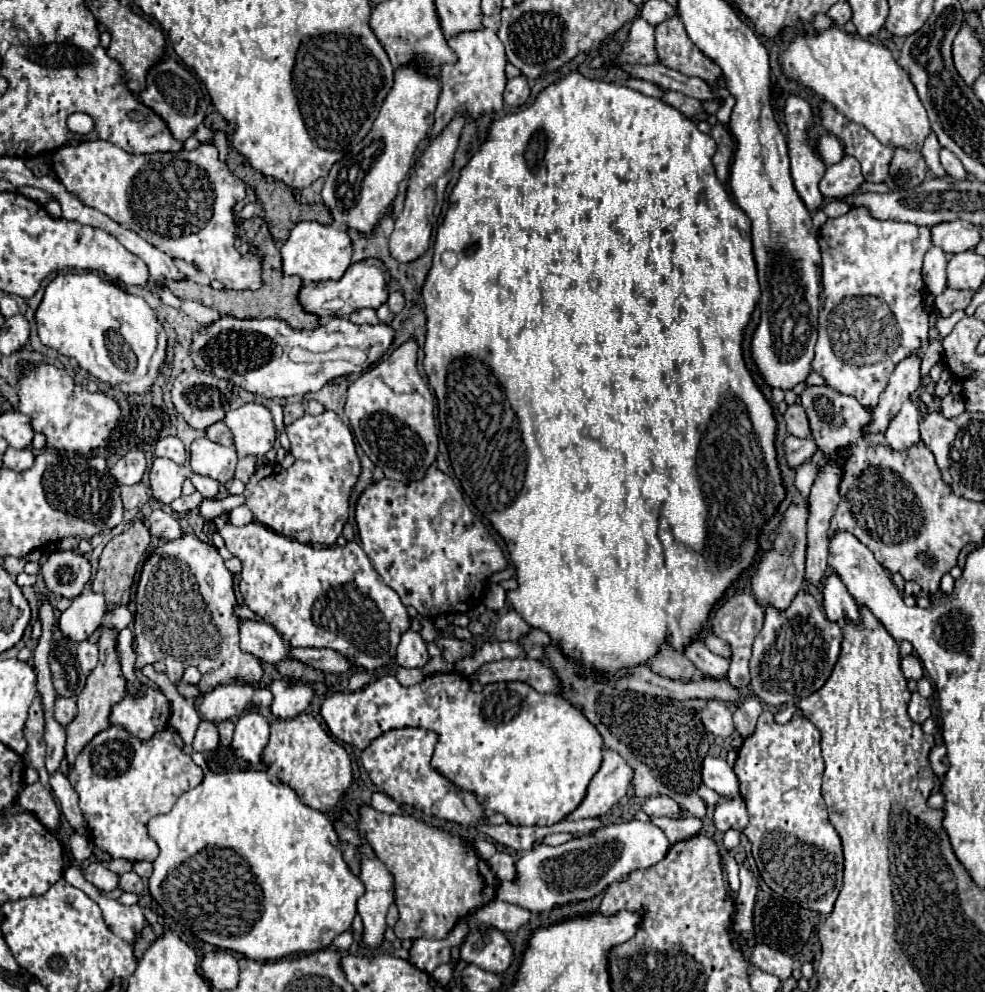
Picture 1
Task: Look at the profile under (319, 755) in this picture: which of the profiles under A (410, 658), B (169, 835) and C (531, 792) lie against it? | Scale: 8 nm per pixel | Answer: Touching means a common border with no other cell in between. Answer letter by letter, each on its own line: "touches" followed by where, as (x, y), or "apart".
A: apart
B: touches (295, 792)
C: touches (335, 737)

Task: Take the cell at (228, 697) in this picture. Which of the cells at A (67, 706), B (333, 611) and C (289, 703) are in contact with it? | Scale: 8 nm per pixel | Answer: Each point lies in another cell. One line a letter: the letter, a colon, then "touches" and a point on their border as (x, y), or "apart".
A: apart
B: apart
C: touches (271, 694)

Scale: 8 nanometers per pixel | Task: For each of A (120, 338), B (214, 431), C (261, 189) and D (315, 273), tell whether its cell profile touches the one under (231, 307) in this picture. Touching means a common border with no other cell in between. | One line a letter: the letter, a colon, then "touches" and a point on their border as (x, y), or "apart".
A: apart
B: apart
C: touches (269, 229)
D: touches (281, 267)

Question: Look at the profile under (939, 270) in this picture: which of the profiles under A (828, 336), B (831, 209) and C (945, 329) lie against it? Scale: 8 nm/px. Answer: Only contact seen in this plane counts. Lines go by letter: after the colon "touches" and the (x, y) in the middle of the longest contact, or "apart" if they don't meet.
A: touches (921, 270)
B: apart
C: apart

